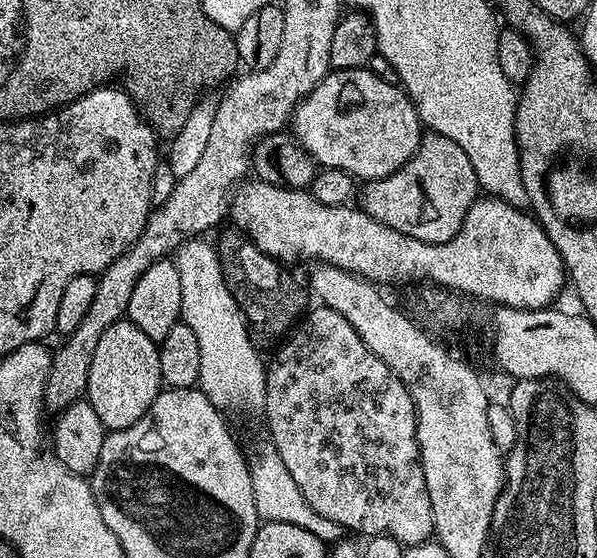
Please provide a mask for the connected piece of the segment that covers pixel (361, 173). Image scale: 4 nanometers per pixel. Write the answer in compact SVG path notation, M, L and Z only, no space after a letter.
M369 67L365 68L335 68L325 78L314 87L307 96L305 96L298 104L292 117L292 135L295 140L301 144L302 149L309 154L315 165L322 168L335 168L336 170L344 170L349 176L353 176L355 181L369 182L371 180L383 180L392 174L396 174L396 170L400 170L408 163L416 154L416 150L420 146L424 135L424 125L422 119L418 116L416 106L406 94L406 89L398 84L389 84L384 82L384 78L376 78L376 74L371 72Z

